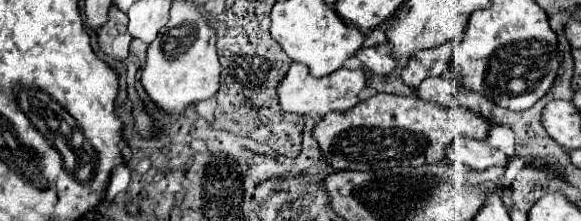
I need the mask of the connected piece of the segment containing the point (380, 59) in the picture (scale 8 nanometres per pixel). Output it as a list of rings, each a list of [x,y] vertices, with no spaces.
[[[377,44],[377,46],[371,46],[371,48],[361,48],[357,52],[357,60],[367,68],[371,70],[373,74],[389,74],[395,70],[395,64],[393,64],[393,58],[389,56],[389,46],[387,44]]]

